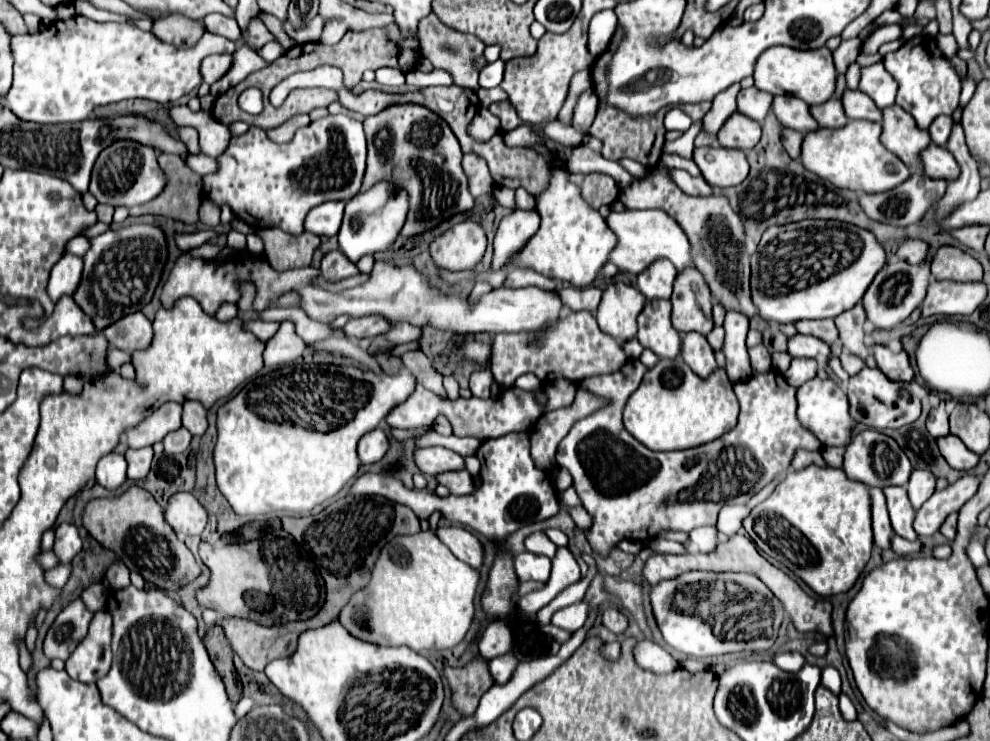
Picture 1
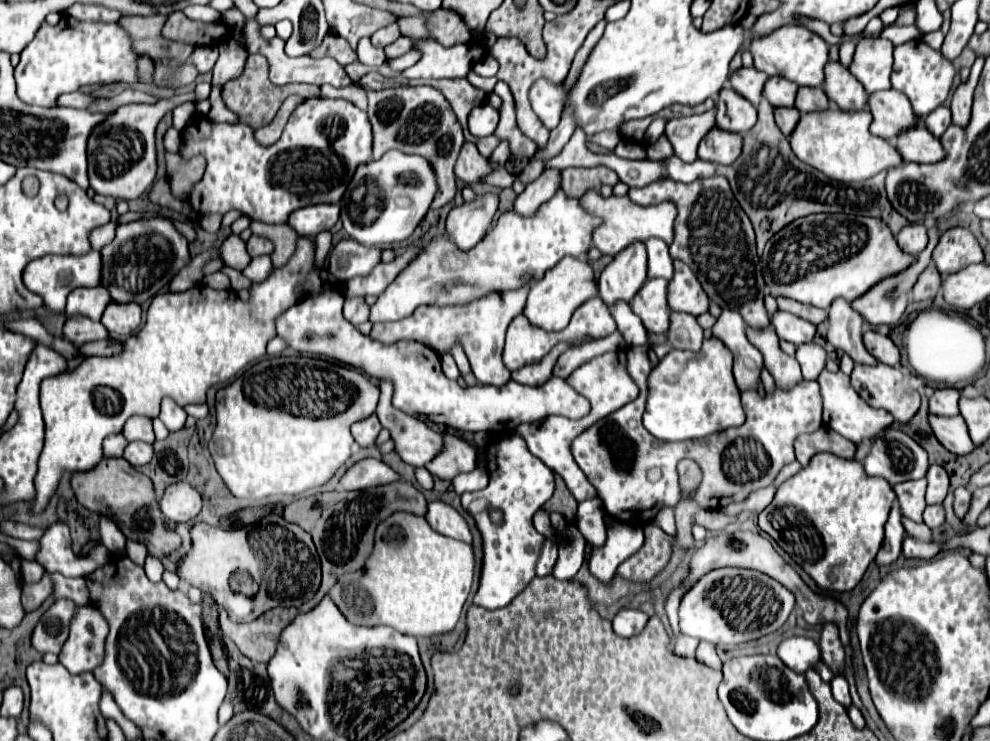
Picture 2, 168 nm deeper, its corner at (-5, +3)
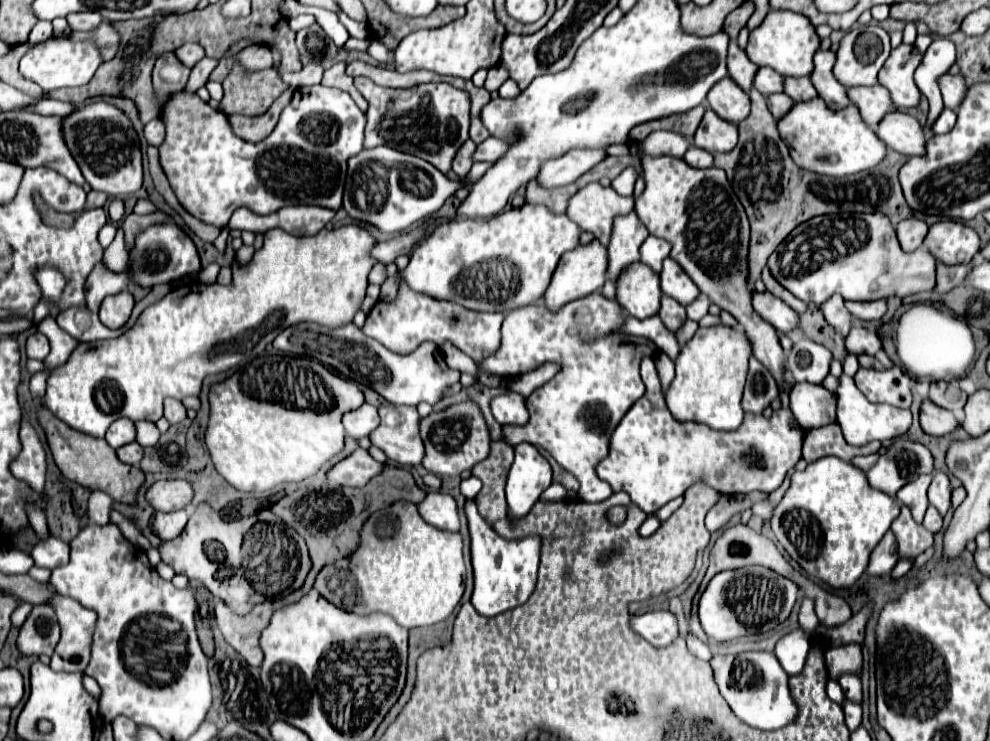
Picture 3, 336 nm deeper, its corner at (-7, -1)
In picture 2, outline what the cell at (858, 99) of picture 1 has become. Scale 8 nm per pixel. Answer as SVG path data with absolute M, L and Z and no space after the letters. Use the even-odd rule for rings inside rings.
M827 63L823 89L829 99L833 99L833 103L843 111L867 109L867 91L861 87L861 83L857 83L853 75L849 75L849 71L841 63Z

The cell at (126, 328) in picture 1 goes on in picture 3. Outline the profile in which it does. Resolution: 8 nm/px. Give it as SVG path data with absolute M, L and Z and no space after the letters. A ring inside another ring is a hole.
M121 291L117 295L109 295L101 301L101 307L99 307L99 319L103 325L107 325L109 329L121 329L131 311L133 311L133 295L129 291Z

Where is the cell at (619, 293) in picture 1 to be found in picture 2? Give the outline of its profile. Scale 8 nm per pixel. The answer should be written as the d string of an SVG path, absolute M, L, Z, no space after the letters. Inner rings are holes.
M637 243L637 247L629 247L629 251L621 251L621 255L615 255L615 259L603 269L597 281L599 297L609 307L615 305L617 301L631 303L645 281L647 281L645 245Z

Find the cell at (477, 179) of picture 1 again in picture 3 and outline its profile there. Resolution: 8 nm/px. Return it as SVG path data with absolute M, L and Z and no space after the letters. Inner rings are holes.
M467 139L463 145L461 145L461 149L457 151L457 155L455 155L455 159L453 159L453 171L459 175L459 177L463 177L463 175L467 175L467 171L471 169L471 151L475 151L475 143L471 141L471 139Z

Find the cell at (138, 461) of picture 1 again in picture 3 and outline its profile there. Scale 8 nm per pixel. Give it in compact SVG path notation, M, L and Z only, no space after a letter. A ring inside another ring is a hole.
M127 443L123 447L117 449L117 457L123 461L123 463L129 463L129 465L137 465L143 457L143 447L139 443Z

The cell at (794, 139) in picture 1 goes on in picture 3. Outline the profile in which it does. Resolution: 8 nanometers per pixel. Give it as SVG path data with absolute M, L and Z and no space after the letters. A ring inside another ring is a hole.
M773 93L767 97L767 105L769 105L769 111L773 113L775 119L783 117L783 113L787 113L793 105L793 99L787 95L787 93Z

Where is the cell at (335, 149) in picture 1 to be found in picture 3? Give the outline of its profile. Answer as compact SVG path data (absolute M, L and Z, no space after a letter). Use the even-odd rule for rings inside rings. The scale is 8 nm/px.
M325 85L295 89L291 103L283 109L273 133L259 143L239 139L231 131L227 115L219 109L211 109L209 103L197 97L197 93L189 91L171 93L163 105L161 119L165 123L165 139L159 145L159 163L169 183L179 203L193 217L215 227L225 227L231 213L239 207L247 207L257 215L269 215L287 205L319 205L337 211L343 197L347 159L363 149L365 129L365 115L359 111L349 93Z

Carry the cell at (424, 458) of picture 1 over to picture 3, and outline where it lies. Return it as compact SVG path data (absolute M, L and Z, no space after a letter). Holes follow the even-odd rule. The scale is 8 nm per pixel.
M383 405L379 407L381 423L371 431L371 445L379 447L389 461L401 465L419 465L423 459L423 441L419 437L417 407Z

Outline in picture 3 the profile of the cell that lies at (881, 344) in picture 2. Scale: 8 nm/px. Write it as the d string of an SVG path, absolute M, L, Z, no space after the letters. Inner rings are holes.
M853 327L845 337L845 349L855 355L861 355L861 353L875 355L877 351L881 351L881 341L877 333L869 333L863 327Z

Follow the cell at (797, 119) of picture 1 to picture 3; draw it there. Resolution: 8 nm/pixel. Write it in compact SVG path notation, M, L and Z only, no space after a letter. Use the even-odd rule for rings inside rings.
M759 67L753 79L753 87L767 97L773 91L783 91L783 77L771 67Z

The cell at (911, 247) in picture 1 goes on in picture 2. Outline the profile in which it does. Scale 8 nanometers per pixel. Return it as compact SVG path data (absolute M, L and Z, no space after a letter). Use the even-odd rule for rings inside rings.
M917 223L917 225L907 225L899 231L897 235L897 243L901 247L901 251L909 253L909 255L917 255L925 249L927 245L927 229L925 225Z

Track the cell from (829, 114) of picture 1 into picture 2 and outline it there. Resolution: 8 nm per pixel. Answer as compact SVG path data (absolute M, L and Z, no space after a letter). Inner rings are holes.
M799 87L797 91L797 109L801 113L811 113L811 111L825 111L833 107L829 97L825 95L825 91L821 91L821 87L811 89L811 87Z

